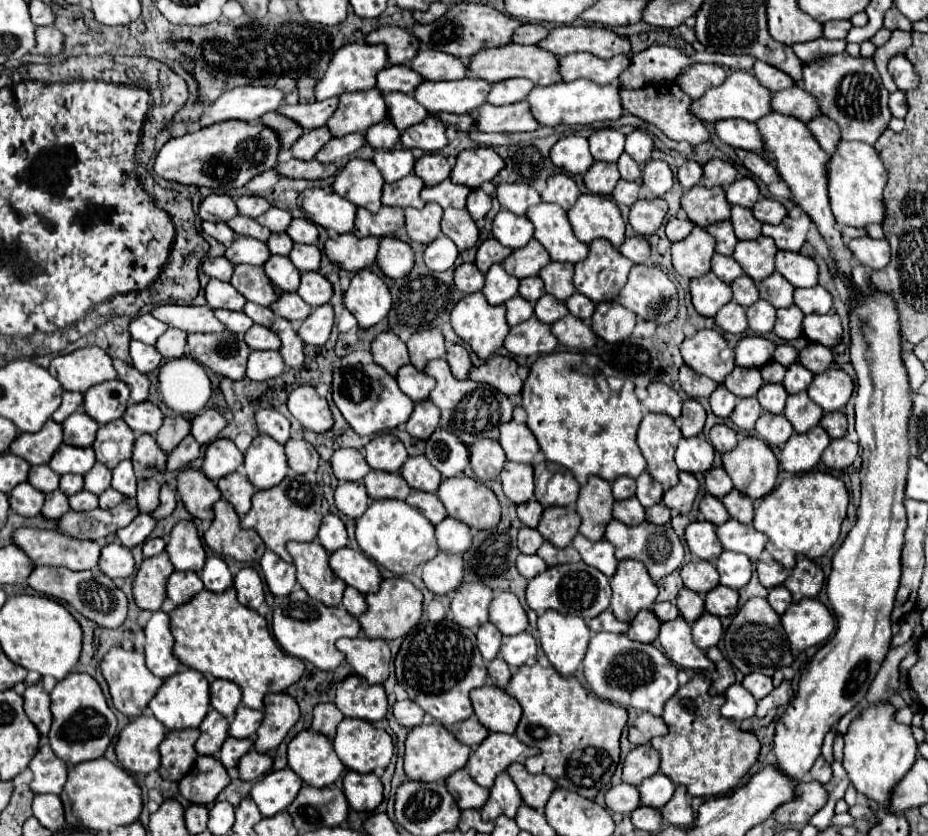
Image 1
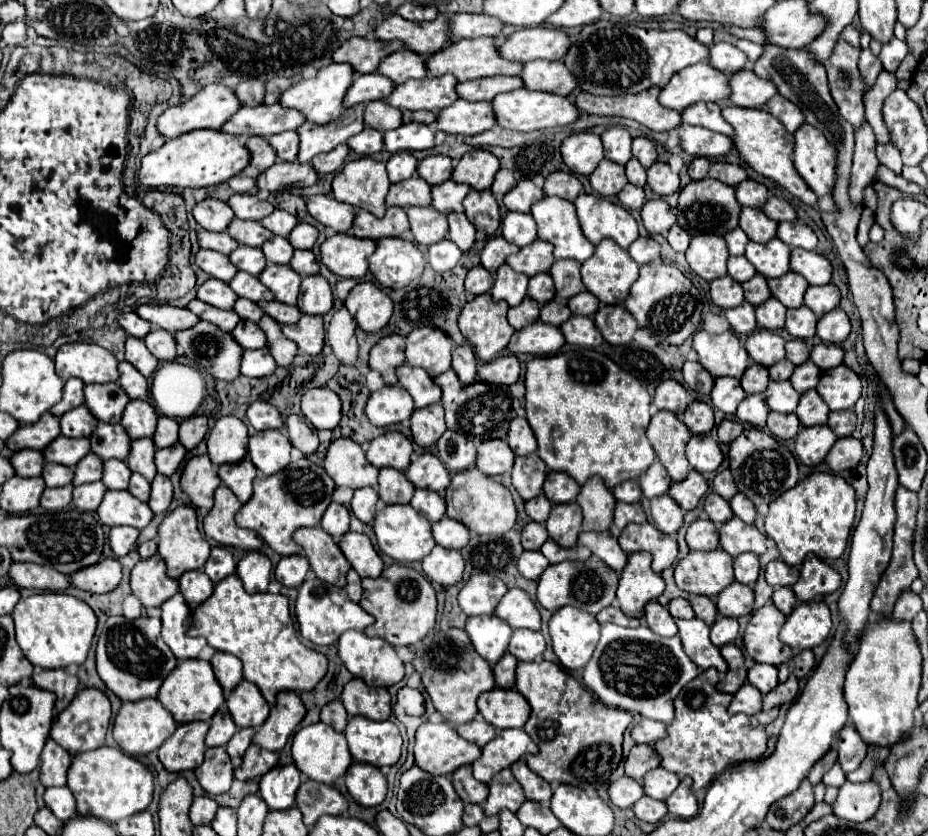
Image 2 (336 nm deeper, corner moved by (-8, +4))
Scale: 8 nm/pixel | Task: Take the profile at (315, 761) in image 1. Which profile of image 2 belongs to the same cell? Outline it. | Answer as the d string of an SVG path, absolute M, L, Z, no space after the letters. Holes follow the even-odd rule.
M324 722L304 726L294 734L292 758L294 758L296 768L302 774L306 774L308 778L312 778L316 782L324 782L324 784L334 784L340 776L344 776L344 772L352 764L352 756L348 752L348 744L346 744L344 734L336 732L332 726L328 726Z

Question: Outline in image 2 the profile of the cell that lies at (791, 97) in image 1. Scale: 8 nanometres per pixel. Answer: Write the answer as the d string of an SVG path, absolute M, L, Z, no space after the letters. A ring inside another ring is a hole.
M746 66L730 76L730 104L740 108L764 108L764 102L776 94L772 82L756 78L756 74Z

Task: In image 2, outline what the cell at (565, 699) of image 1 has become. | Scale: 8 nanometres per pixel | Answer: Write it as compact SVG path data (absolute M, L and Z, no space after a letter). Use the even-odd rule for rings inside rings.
M546 660L520 662L516 688L532 708L524 732L540 748L538 754L526 756L526 764L550 784L572 784L594 796L622 760L622 734L632 722L632 714L602 704L558 664Z

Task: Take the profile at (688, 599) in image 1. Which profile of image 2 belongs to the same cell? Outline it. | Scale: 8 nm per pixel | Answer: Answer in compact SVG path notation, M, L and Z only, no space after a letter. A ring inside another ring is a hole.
M690 596L688 600L690 600L690 604L692 604L694 612L696 612L696 618L700 618L708 626L712 626L714 620L716 620L716 616L718 616L716 604L712 602L712 598L708 598L708 596Z

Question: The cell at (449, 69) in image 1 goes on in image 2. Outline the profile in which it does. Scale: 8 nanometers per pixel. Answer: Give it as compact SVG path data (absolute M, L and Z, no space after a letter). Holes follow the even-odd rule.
M398 50L392 52L390 56L386 56L380 66L378 72L386 78L390 78L396 86L404 84L410 78L426 78L428 70L424 68L424 58L420 54L412 54L410 50Z

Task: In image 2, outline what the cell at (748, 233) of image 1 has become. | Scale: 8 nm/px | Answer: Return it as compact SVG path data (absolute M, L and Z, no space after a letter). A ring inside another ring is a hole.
M742 208L740 228L746 232L746 236L748 236L752 242L766 244L768 240L772 240L772 238L776 236L778 224L776 224L774 220L770 220L762 210Z

